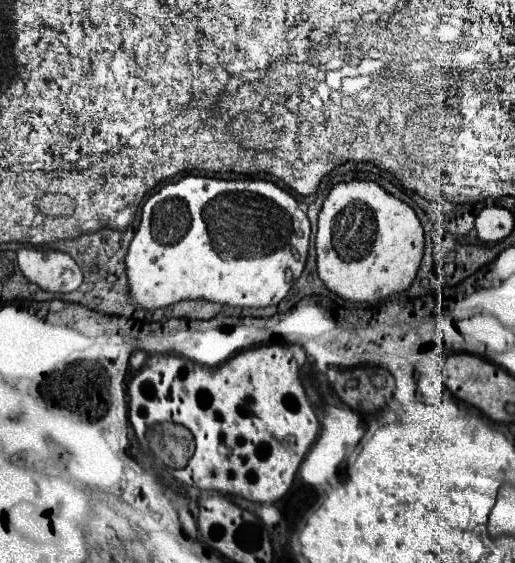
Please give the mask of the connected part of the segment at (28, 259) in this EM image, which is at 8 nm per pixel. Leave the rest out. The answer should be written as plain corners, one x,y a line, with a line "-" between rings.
21,248
17,260
21,272
47,292
75,292
83,282
81,268
61,250

